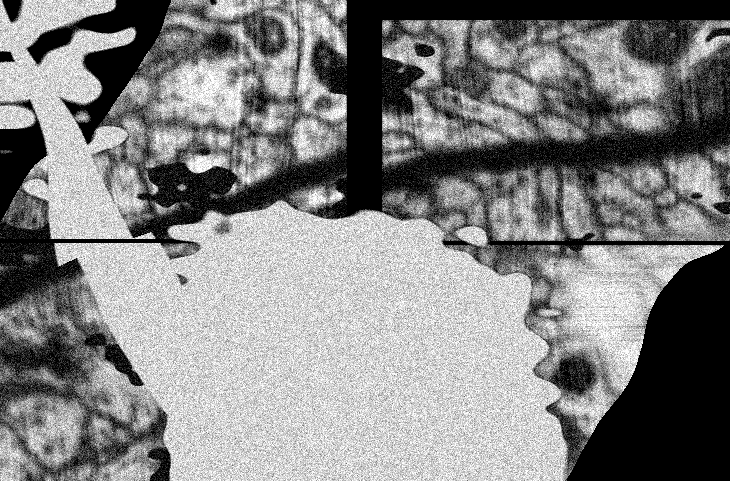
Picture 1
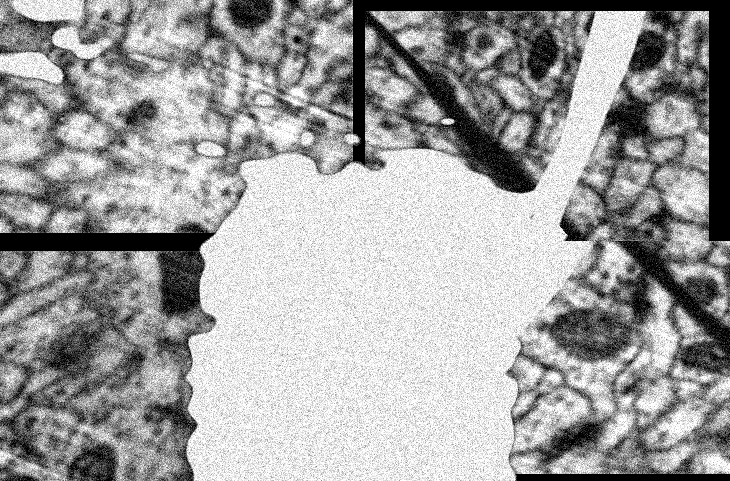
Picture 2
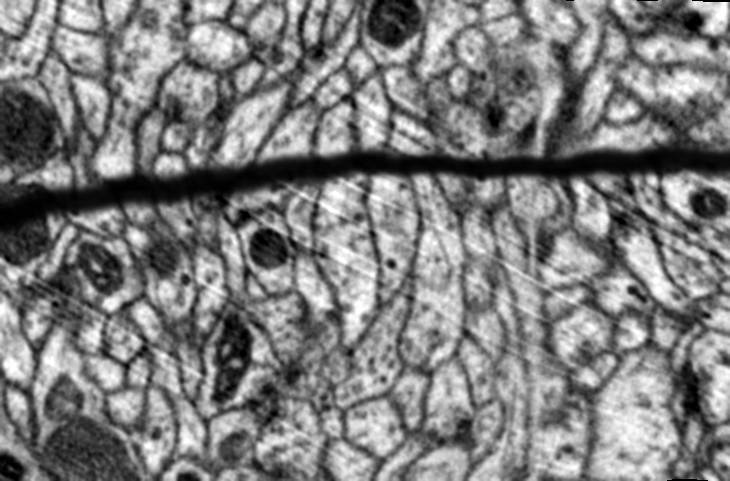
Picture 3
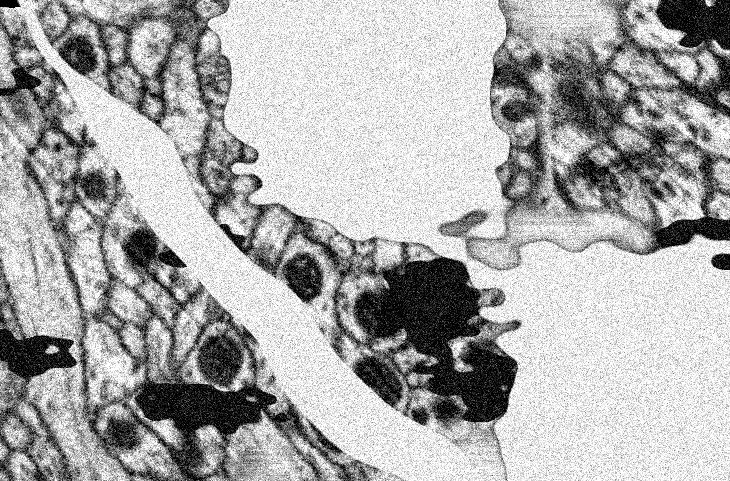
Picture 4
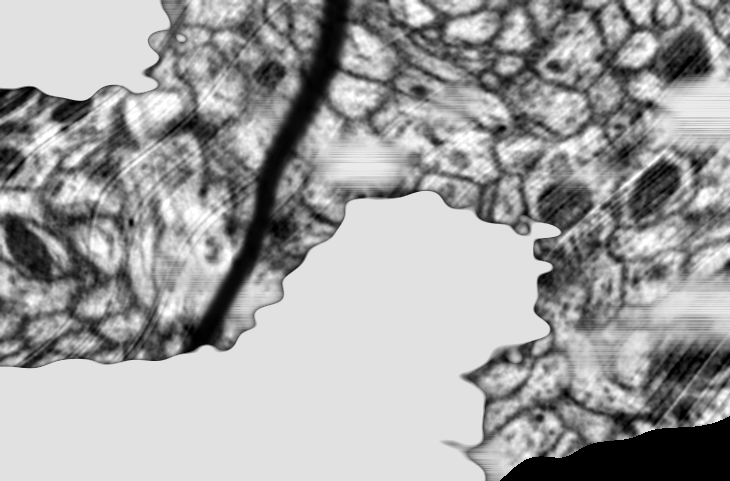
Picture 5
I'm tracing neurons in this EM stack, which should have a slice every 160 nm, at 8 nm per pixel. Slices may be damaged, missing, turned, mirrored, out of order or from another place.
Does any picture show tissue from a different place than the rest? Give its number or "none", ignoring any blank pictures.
none

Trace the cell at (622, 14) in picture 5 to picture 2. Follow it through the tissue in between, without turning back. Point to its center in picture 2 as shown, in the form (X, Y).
(633, 177)

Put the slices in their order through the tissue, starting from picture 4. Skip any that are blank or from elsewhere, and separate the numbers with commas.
4, 1, 3, 5, 2

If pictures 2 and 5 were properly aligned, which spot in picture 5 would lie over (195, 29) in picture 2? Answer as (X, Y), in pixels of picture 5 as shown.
(183, 122)

